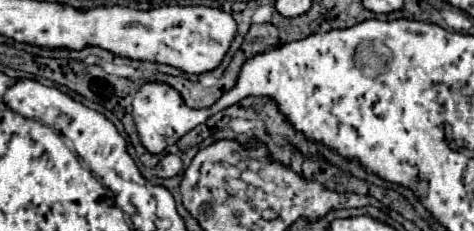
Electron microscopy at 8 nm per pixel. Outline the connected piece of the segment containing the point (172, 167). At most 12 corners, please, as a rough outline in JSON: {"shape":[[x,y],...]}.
{"shape":[[178,154],[166,156],[154,166],[156,176],[172,178],[182,170]]}

